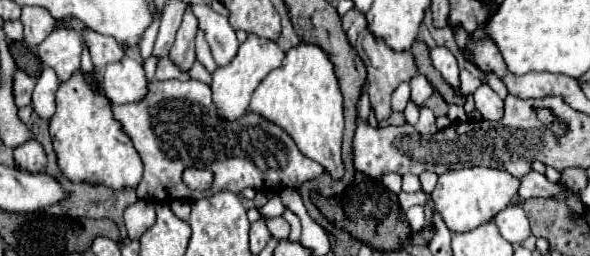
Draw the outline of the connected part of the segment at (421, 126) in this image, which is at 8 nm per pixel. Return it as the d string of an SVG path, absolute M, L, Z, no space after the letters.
M421 108L421 116L419 122L415 124L415 128L419 130L419 134L435 134L435 114L429 108Z

